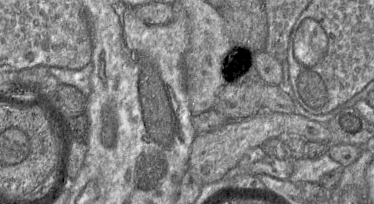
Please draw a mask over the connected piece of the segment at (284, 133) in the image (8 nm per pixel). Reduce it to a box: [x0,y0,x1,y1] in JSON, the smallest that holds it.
[188,109,330,184]

